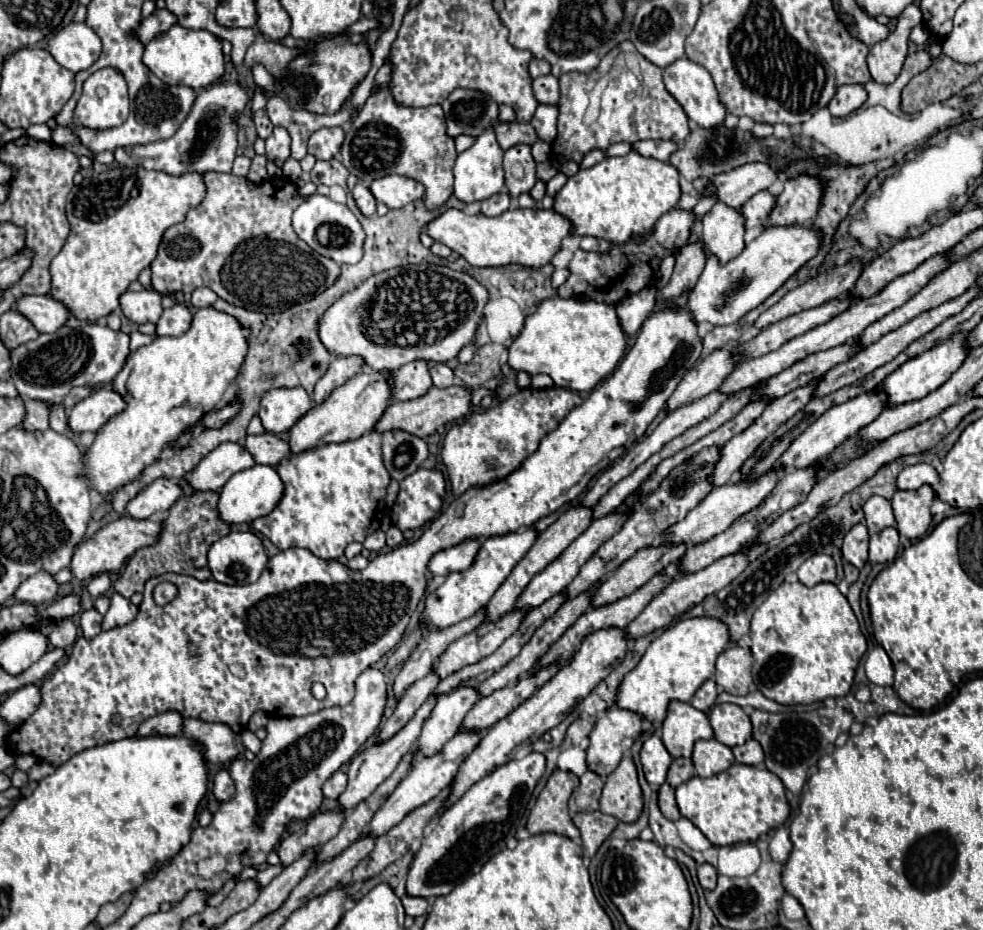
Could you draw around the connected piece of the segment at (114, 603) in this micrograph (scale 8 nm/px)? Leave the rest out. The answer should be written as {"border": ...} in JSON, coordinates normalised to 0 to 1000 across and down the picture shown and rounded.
{"border":[[[116,638],[112,642],[112,653],[107,662],[105,662],[103,675],[111,677],[115,673],[125,673],[135,669],[140,660],[140,652],[137,652],[131,644]]]}

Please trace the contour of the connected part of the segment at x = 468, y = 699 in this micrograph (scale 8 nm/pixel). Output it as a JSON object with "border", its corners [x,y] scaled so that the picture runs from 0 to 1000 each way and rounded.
{"border":[[[463,740],[445,751],[445,757],[428,783],[424,811],[443,813],[467,785],[469,774],[481,761],[487,746],[483,740]]]}

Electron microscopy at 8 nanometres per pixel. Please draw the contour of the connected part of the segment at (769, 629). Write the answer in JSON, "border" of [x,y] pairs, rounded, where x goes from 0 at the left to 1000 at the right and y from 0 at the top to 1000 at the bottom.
{"border":[[[797,626],[766,660],[764,667],[764,703],[766,703],[766,733],[772,744],[792,757],[825,757],[839,751],[862,748],[868,735],[870,718],[882,699],[880,684],[874,669],[849,628],[837,626],[821,632],[815,626]]]}

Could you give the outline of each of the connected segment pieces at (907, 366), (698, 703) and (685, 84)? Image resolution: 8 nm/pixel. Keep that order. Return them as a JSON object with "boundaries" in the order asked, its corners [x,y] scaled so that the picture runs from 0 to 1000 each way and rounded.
{"boundaries":[[[[972,359],[972,361],[965,363],[963,368],[947,374],[945,378],[923,387],[919,394],[915,394],[908,402],[904,402],[904,404],[892,415],[892,422],[900,426],[900,437],[902,437],[902,439],[910,439],[910,437],[923,434],[923,432],[927,432],[927,430],[935,430],[937,426],[943,426],[945,422],[953,419],[961,409],[965,409],[965,404],[980,391],[982,383],[984,383],[982,359]]],[[[721,729],[721,731],[707,744],[703,757],[705,757],[709,763],[713,763],[713,766],[721,766],[723,759],[727,757],[727,751],[729,751],[729,738],[727,738],[727,731]]],[[[691,62],[674,75],[674,88],[677,88],[679,99],[695,114],[701,129],[705,129],[707,133],[711,133],[715,138],[727,138],[729,133],[736,131],[738,116],[731,110],[725,84],[721,82],[721,77],[717,73],[713,73],[711,69],[705,69],[701,62]]]]}

